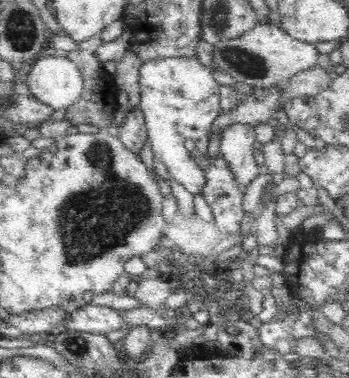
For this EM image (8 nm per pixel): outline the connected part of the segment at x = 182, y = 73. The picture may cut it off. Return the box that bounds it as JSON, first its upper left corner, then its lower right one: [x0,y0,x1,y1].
[140,58,222,194]

